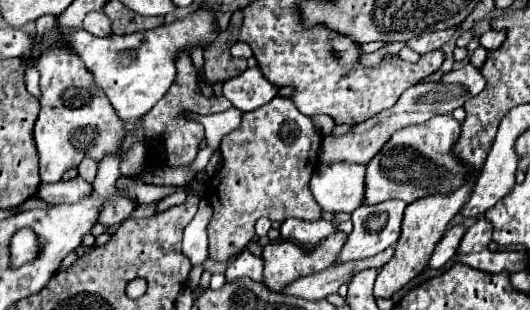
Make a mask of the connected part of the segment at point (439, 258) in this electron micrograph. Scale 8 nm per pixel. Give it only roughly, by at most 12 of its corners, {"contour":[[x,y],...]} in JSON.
{"contour":[[465,228],[447,230],[428,266],[439,269],[457,253]]}

